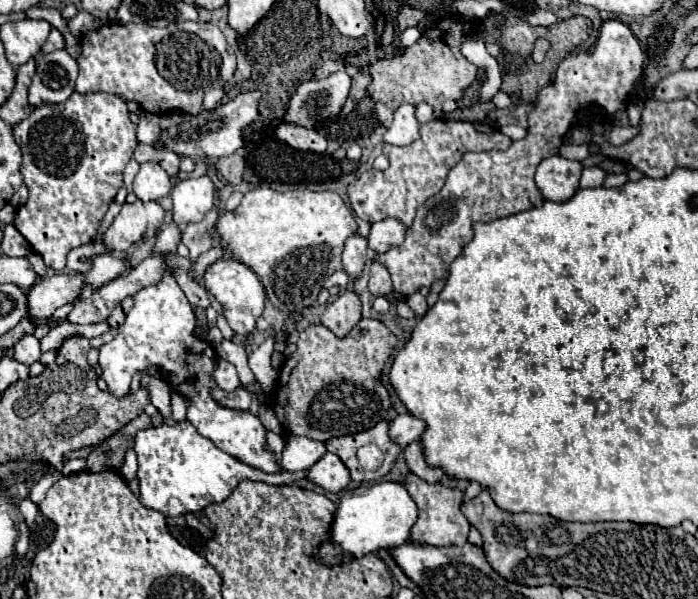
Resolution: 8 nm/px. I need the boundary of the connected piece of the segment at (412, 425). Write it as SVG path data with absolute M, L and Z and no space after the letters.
M409 413L405 415L397 415L391 423L389 423L389 439L393 443L397 443L399 447L409 445L411 441L417 441L421 437L425 429L425 423Z

